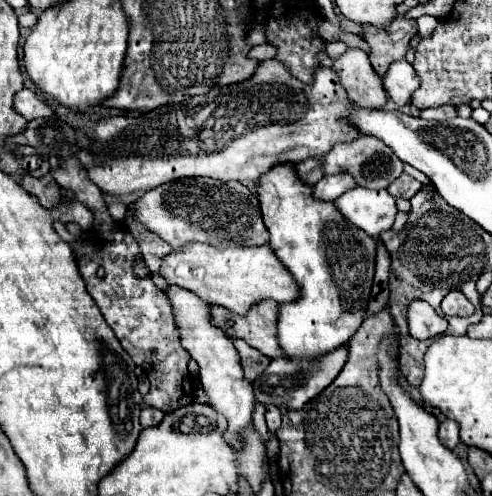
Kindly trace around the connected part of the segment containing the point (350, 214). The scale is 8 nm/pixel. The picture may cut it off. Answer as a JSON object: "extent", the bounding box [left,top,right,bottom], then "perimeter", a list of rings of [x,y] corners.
{"extent":[334,187,398,237],"perimeter":[[[354,187],[334,203],[348,221],[372,237],[392,229],[394,217],[398,213],[396,199],[386,189],[370,191],[366,187]]]}

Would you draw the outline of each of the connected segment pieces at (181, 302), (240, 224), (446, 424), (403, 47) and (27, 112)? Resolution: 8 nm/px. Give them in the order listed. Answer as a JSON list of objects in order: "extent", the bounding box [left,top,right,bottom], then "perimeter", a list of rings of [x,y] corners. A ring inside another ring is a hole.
[{"extent":[166,285,256,447],"perimeter":[[[168,285],[166,295],[172,305],[176,329],[180,333],[180,343],[200,365],[200,381],[204,385],[204,391],[210,397],[210,405],[228,419],[228,431],[224,437],[230,445],[240,447],[238,435],[252,421],[252,409],[256,405],[256,397],[252,393],[252,385],[244,379],[242,365],[238,361],[238,351],[234,349],[232,341],[226,339],[226,333],[222,333],[222,329],[212,325],[212,321],[210,321],[212,305],[208,301],[200,299],[198,295],[190,293],[188,289],[174,287],[174,285]]]},{"extent":[134,177,268,249],"perimeter":[[[204,177],[170,181],[150,189],[142,199],[138,199],[134,203],[134,215],[170,243],[172,249],[182,249],[182,245],[190,241],[210,243],[214,247],[252,247],[268,243],[268,229],[262,223],[258,199],[238,181],[224,183]]]},{"extent":[438,419,460,447],"perimeter":[[[446,419],[440,423],[440,431],[438,431],[438,437],[440,441],[446,445],[446,447],[456,447],[458,445],[458,431],[460,431],[460,425],[452,419]]]},{"extent":[364,17,416,75],"perimeter":[[[398,17],[388,29],[364,25],[364,41],[370,47],[370,61],[378,75],[384,75],[390,63],[404,59],[410,39],[416,35],[416,19]],[[412,35],[412,37],[410,37]]]},{"extent":[14,89,54,121],"perimeter":[[[22,89],[14,97],[14,109],[24,115],[28,121],[38,117],[52,117],[54,109],[42,99],[42,95],[34,93],[32,89]]]}]

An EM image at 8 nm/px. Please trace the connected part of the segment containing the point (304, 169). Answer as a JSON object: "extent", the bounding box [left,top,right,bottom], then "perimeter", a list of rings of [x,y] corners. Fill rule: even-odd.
{"extent":[296,157,324,185],"perimeter":[[[322,157],[300,161],[296,165],[296,169],[298,169],[300,179],[304,179],[308,185],[316,185],[316,181],[320,181],[324,177],[324,173],[322,173]]]}

